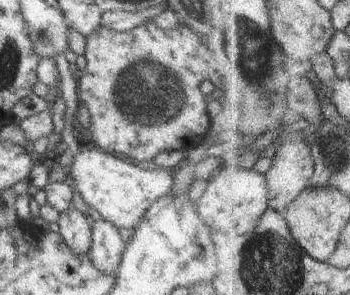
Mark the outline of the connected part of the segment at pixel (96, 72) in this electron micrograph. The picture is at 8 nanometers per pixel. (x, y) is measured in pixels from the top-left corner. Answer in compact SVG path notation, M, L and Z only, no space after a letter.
M152 20L144 21L129 31L114 31L113 29L99 27L95 32L89 33L86 36L86 49L84 53L87 64L83 70L82 77L79 78L77 83L77 96L79 97L79 101L80 103L85 103L85 106L89 108L90 114L90 129L86 134L86 141L96 145L103 151L117 154L126 160L136 162L140 165L152 162L151 160L163 150L169 150L169 152L171 152L171 150L184 150L198 154L215 152L219 148L218 132L220 130L220 114L218 110L213 110L213 106L215 106L215 102L213 102L213 104L211 104L211 114L207 116L207 112L205 112L207 98L201 94L199 84L201 84L203 80L211 80L211 82L219 88L222 78L219 78L219 76L213 72L213 68L207 64L207 60L210 62L210 58L207 56L209 50L204 50L203 44L202 38L198 34L195 34L195 32L191 32L185 24L180 24L175 28L166 30L157 27Z

